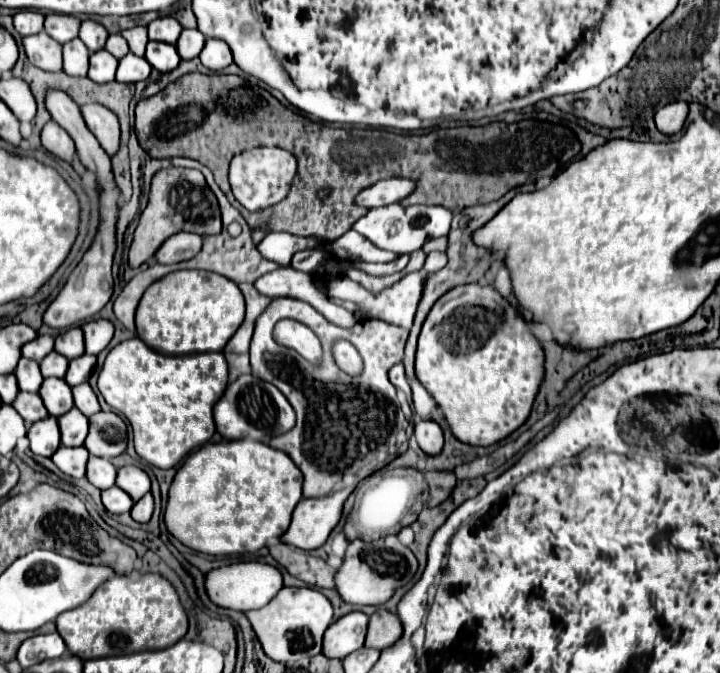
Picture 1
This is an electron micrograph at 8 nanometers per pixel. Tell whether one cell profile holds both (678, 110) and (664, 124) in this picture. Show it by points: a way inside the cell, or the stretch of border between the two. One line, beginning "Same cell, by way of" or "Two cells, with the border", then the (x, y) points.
Same cell, by way of (668, 115)

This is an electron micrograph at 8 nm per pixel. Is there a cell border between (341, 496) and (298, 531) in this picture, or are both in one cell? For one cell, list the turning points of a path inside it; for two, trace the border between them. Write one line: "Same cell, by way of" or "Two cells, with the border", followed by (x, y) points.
Same cell, by way of (295, 528)

